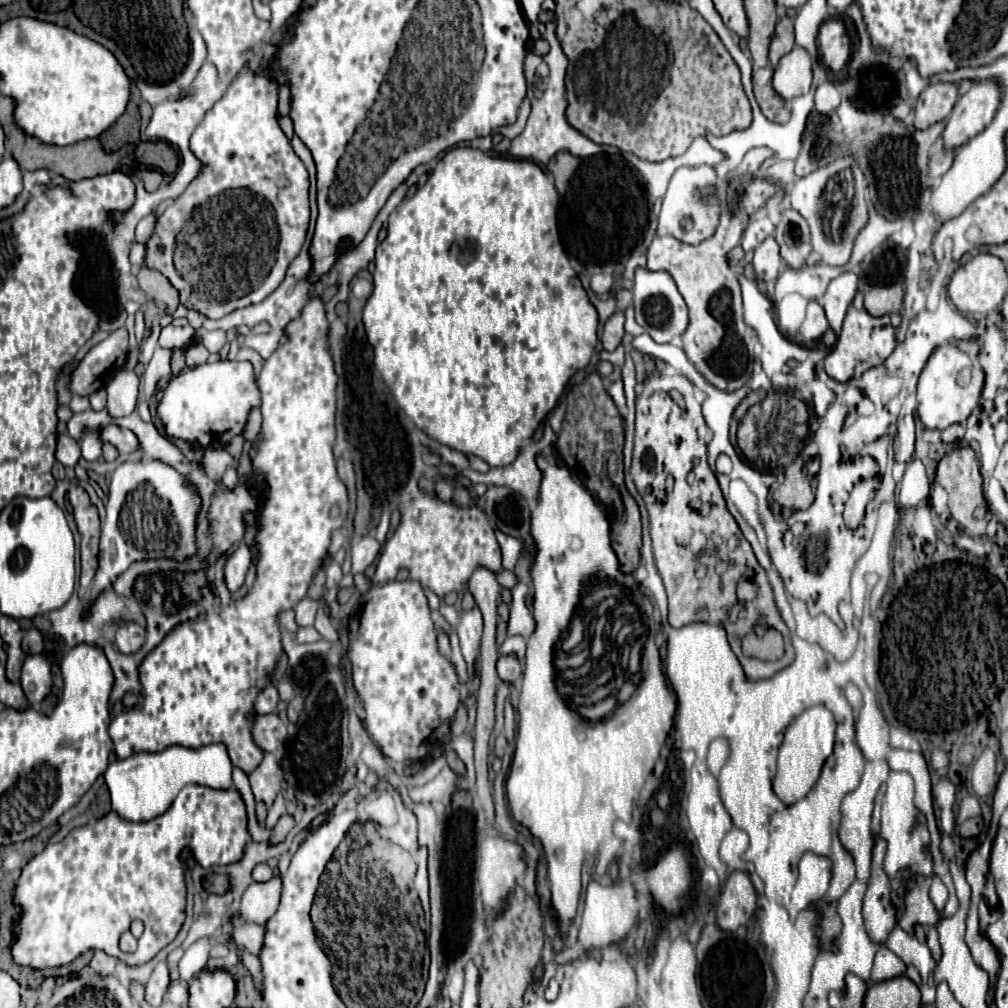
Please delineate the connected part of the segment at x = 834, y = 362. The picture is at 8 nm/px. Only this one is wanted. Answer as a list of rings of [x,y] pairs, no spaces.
[[[849,306],[847,316],[843,320],[843,330],[837,338],[837,344],[825,358],[825,372],[837,380],[847,382],[851,378],[861,378],[861,374],[873,366],[879,366],[887,360],[887,356],[895,348],[895,328],[891,326],[889,316],[871,316],[865,310],[855,310]]]

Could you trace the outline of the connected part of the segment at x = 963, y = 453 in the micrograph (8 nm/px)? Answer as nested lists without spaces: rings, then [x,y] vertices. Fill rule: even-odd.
[[[959,446],[953,452],[949,452],[937,466],[937,482],[951,494],[951,504],[955,506],[955,502],[957,502],[957,516],[959,516],[959,522],[965,526],[965,530],[971,532],[973,536],[983,536],[985,528],[991,520],[991,514],[987,512],[987,502],[983,498],[979,462],[975,458],[975,452],[969,446]],[[981,506],[983,506],[983,512],[985,512],[983,518],[977,516]]]

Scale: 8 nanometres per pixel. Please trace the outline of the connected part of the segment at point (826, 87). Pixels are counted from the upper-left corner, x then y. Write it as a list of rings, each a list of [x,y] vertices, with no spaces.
[[[823,82],[817,92],[815,92],[815,110],[819,114],[831,116],[841,104],[841,94],[839,88],[833,82]]]

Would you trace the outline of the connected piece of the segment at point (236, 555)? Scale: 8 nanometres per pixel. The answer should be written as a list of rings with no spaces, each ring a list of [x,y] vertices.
[[[241,544],[225,562],[225,584],[229,588],[229,592],[237,592],[247,576],[247,570],[253,562],[253,554],[251,548],[247,544]]]

